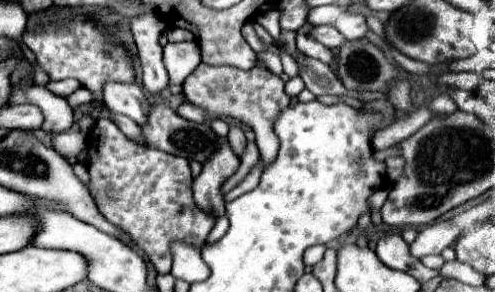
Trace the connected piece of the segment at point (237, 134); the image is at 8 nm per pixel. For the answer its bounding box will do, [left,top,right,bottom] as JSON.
[228,124,246,154]

